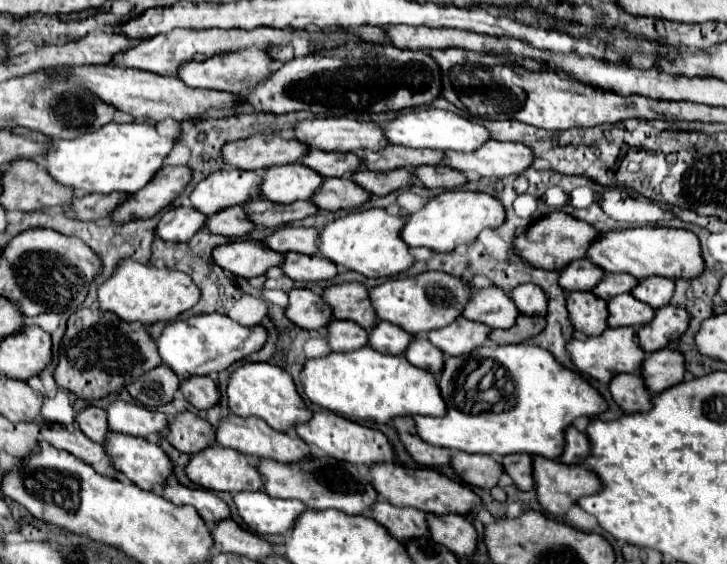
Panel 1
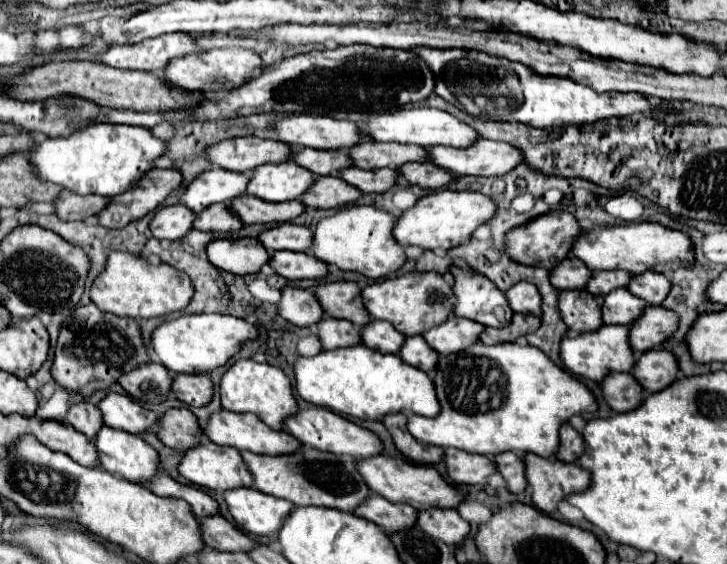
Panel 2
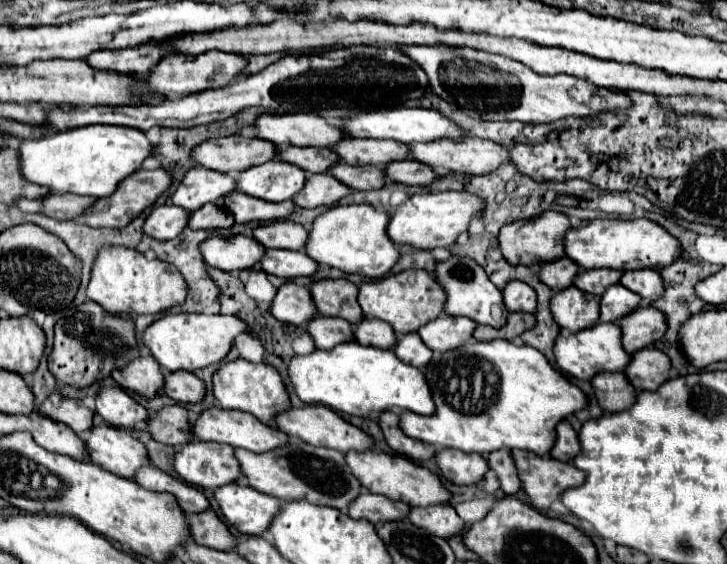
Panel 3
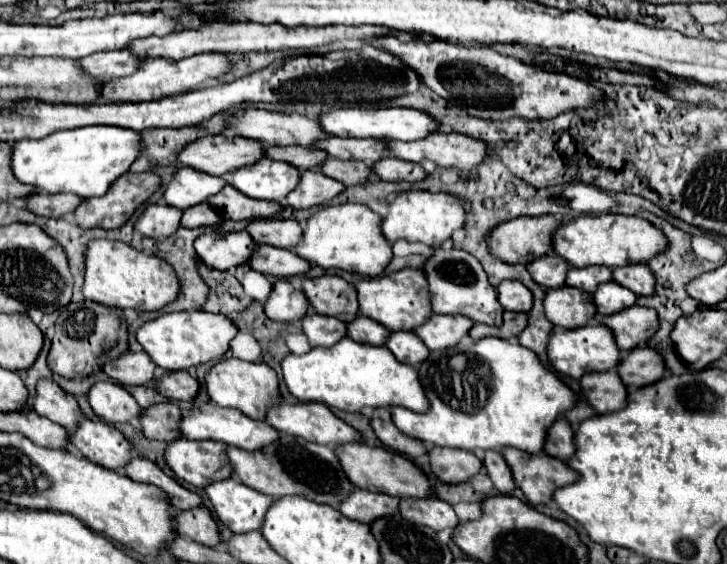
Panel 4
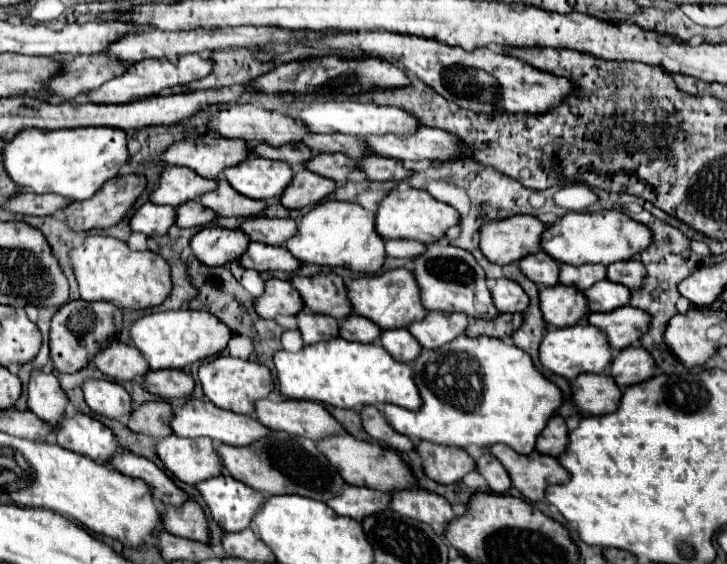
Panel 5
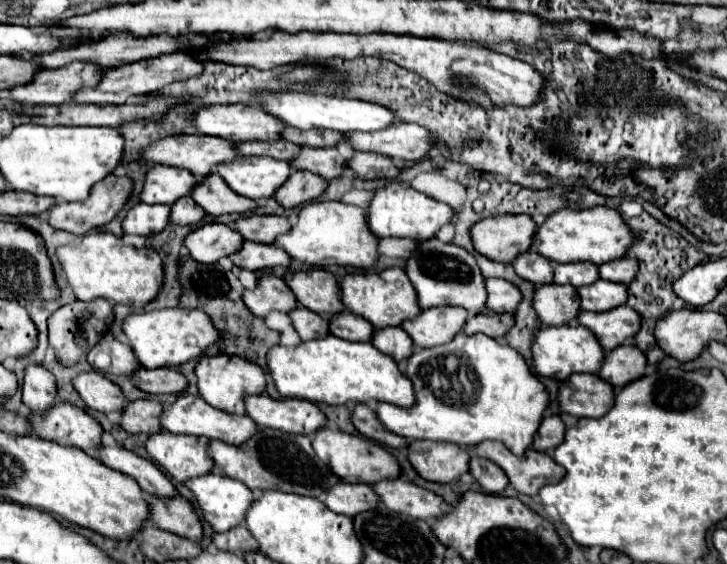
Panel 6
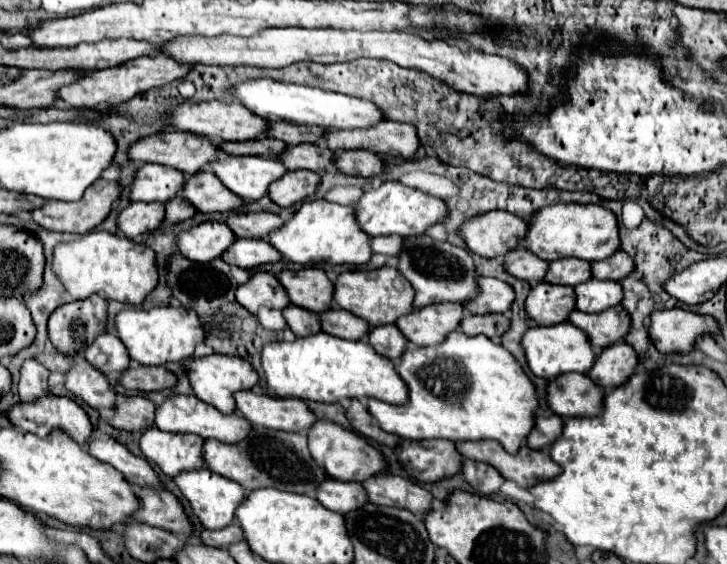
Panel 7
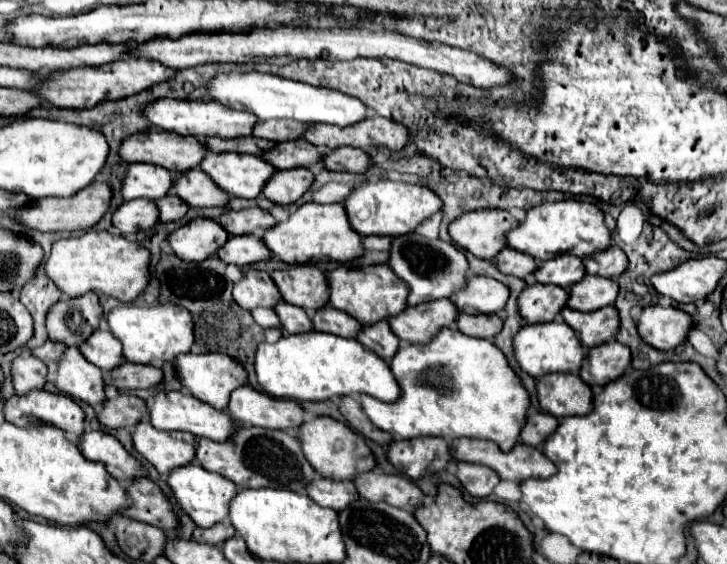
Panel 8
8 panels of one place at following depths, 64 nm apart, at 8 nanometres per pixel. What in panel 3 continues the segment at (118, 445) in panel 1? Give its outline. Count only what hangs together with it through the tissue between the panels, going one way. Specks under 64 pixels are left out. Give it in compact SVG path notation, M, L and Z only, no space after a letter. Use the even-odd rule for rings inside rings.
M98 424L84 434L84 442L94 464L122 478L132 480L136 472L150 462L146 446L122 428Z

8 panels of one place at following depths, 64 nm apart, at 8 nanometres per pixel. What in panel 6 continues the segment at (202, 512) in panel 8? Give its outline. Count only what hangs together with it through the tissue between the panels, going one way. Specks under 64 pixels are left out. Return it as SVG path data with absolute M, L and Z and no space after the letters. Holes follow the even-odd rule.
M218 472L188 480L186 486L194 492L206 522L210 522L216 532L236 528L254 500L254 492L248 486Z

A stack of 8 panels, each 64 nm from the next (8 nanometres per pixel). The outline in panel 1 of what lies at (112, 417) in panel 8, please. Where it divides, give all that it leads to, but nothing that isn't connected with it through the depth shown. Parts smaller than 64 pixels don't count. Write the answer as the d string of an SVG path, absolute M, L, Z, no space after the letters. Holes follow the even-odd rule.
M192 412L178 414L176 420L170 422L166 438L174 448L186 454L196 454L216 444L212 424Z

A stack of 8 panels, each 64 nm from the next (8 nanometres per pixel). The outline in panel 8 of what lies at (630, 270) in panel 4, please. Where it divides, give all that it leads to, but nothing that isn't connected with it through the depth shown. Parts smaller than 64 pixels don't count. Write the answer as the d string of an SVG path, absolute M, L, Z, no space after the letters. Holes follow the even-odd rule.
M610 246L604 252L596 252L594 256L584 258L584 266L588 274L616 280L620 272L624 272L624 268L628 266L628 258L618 246Z

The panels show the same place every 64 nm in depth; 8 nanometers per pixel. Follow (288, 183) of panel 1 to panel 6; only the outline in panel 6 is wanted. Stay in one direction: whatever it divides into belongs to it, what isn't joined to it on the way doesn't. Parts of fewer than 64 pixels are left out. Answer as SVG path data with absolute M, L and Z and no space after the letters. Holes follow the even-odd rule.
M238 156L228 164L220 164L216 172L236 194L262 200L272 198L276 190L288 180L290 164L260 156Z

